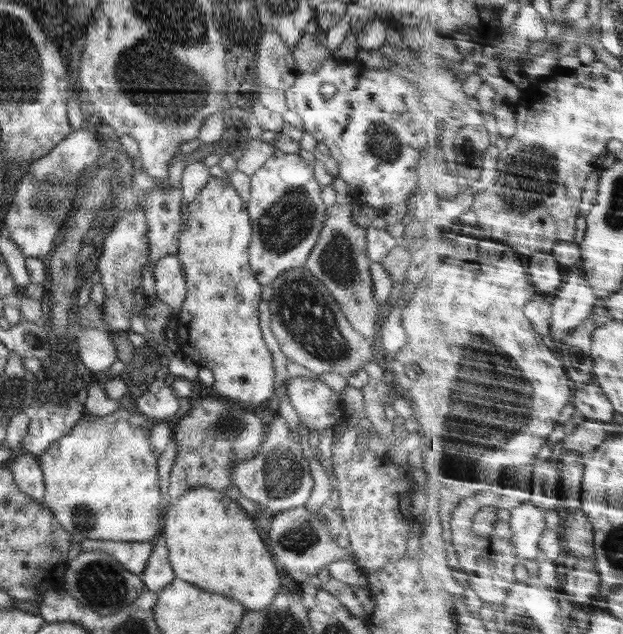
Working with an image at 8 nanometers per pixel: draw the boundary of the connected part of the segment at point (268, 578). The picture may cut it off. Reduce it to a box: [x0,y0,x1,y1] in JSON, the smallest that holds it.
[161,487,280,611]

